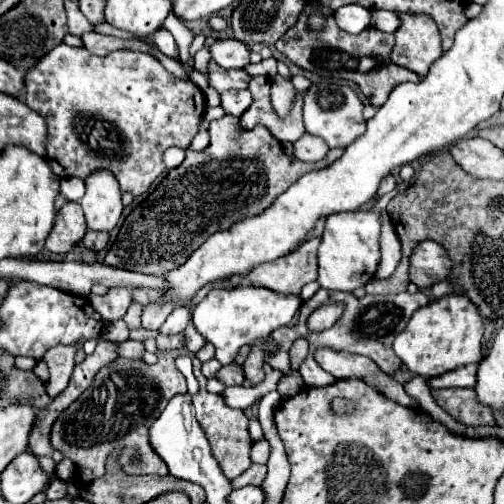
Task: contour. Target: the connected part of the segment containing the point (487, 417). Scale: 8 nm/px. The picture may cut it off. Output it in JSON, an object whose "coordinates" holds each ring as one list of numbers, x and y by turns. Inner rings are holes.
{"coordinates":[[431,389,431,395,437,405,465,425,495,425,493,411,477,401,475,389]]}

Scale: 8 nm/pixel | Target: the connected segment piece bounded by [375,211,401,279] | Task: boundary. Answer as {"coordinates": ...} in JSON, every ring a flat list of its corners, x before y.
{"coordinates":[[381,211,381,237,379,237,379,243,381,243,381,261,379,261,379,267,377,267,377,273,375,273,375,279,387,279,397,263,399,263,399,255,401,255,401,245,399,245,399,237,391,225,391,219,389,219,389,213,387,211]]}

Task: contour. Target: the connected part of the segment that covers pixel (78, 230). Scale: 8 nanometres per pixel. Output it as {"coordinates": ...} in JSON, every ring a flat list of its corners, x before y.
{"coordinates":[[69,201,57,215,55,227,47,239,47,249,57,255,69,253,85,235,87,225,83,217,83,209,79,203]]}

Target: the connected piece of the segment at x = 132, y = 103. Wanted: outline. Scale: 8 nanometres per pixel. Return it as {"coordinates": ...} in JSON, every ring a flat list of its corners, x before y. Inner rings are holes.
{"coordinates":[[65,43,57,45,53,53,45,55,31,71,27,71,25,103,47,123,47,161,57,177,79,177,85,181,95,169,105,169,115,175,123,193,131,193,135,197,151,191,159,177,167,173,163,163,165,149,173,145,189,149,205,113,205,97,201,89,191,81,175,79,149,53,117,49,107,57,97,57,89,55,85,47,75,49]]}

